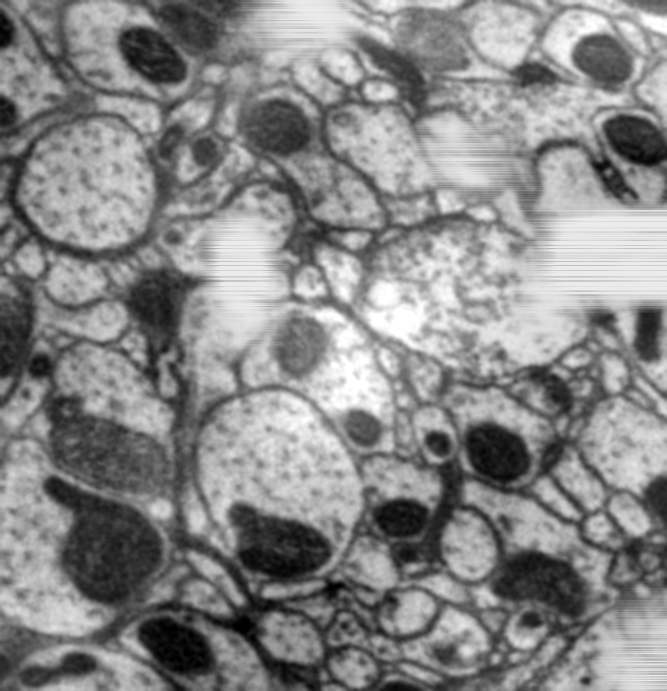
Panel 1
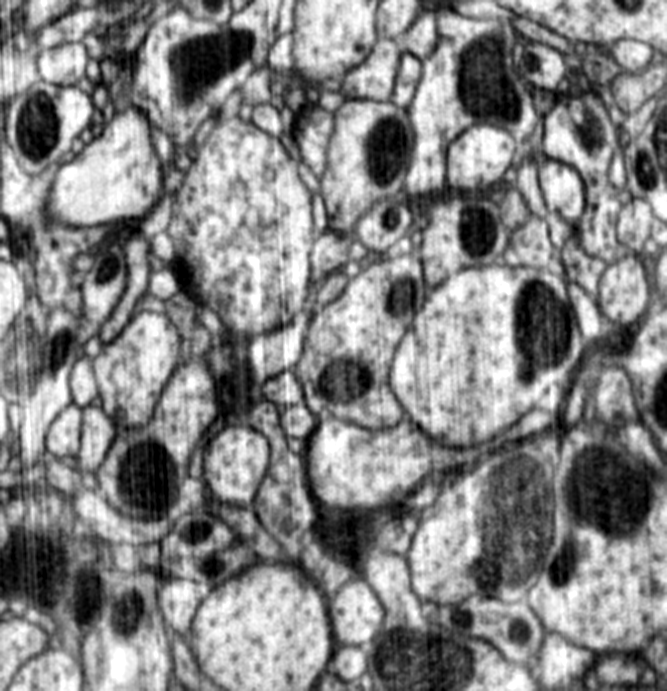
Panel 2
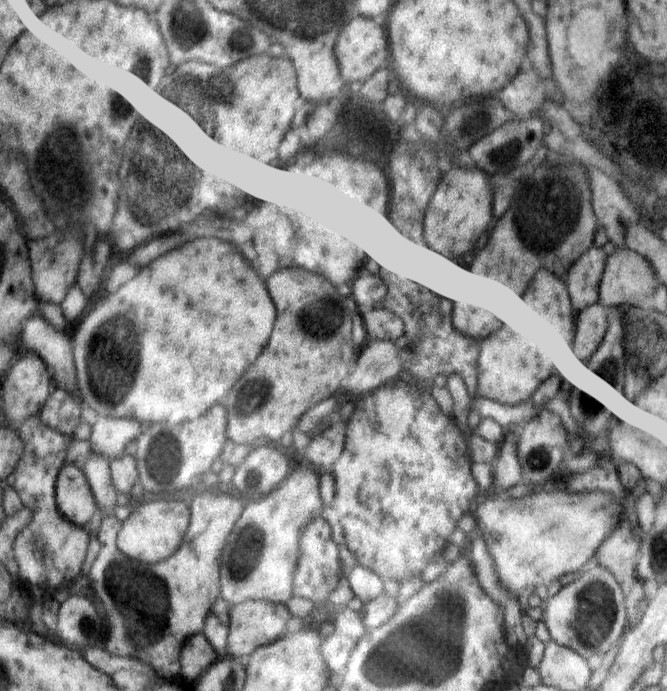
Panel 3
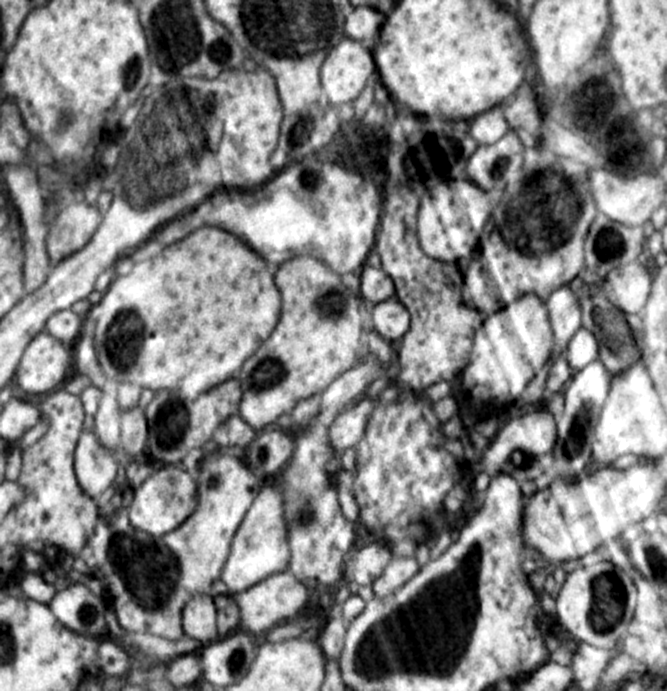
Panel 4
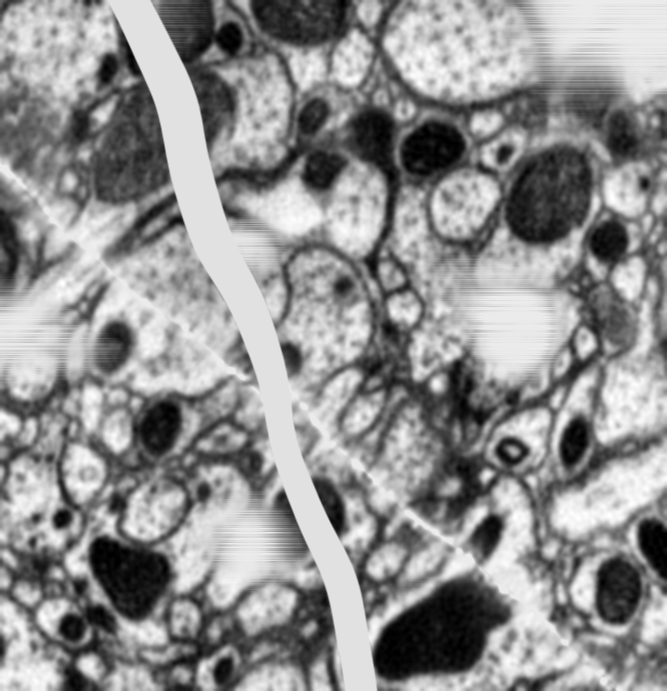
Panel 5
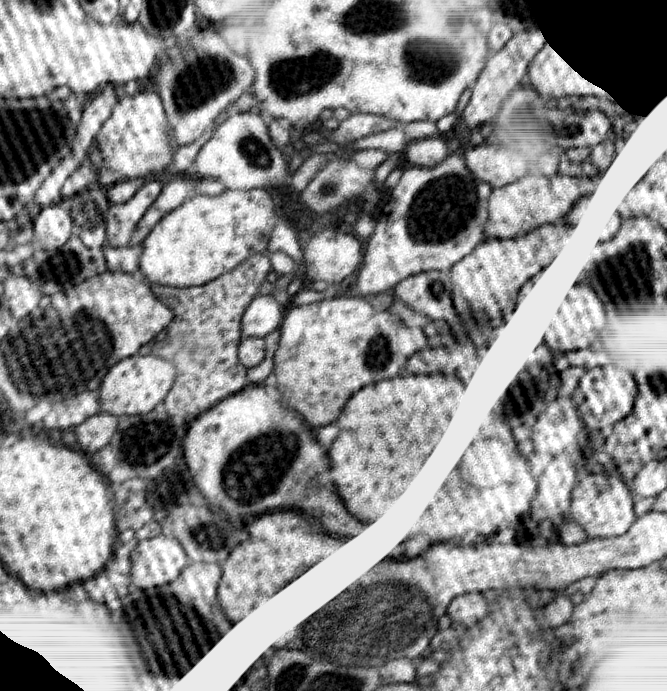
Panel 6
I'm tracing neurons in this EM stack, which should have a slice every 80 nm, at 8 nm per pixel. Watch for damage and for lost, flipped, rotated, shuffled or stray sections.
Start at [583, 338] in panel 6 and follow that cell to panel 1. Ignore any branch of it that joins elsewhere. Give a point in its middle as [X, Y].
[470, 545]

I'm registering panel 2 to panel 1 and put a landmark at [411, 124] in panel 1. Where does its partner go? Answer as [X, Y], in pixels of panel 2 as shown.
[99, 348]

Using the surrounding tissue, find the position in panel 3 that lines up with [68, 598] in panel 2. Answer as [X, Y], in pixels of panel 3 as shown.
[635, 106]

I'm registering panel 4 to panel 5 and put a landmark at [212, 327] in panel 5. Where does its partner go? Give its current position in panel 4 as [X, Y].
[236, 326]

